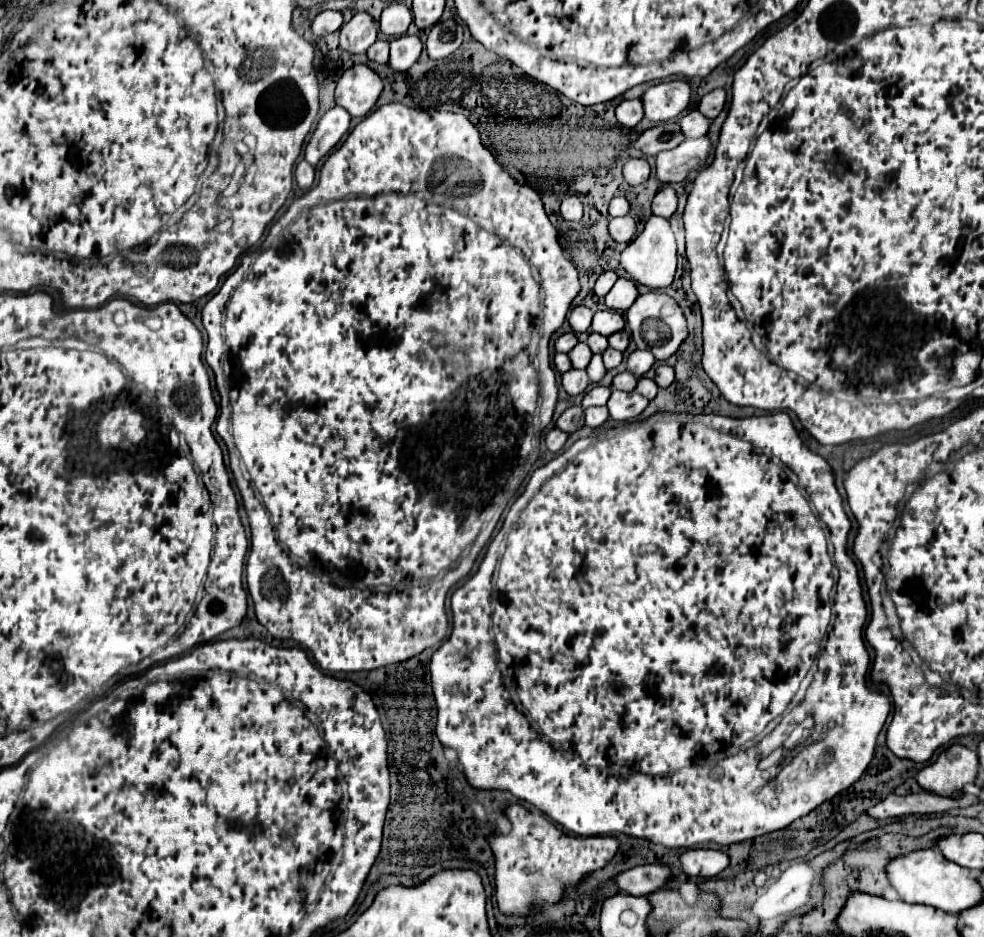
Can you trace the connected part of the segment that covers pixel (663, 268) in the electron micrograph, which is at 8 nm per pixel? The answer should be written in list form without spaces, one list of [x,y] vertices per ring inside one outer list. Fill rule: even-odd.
[[[655,215],[649,217],[645,221],[643,231],[621,251],[621,267],[639,285],[645,285],[651,289],[669,287],[677,271],[677,249],[675,249],[675,237],[669,227],[669,221],[663,217],[655,217]]]

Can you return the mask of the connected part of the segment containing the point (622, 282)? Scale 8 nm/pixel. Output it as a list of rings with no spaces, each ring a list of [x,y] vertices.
[[[619,277],[615,281],[615,285],[611,287],[611,291],[605,295],[605,305],[609,309],[615,309],[615,311],[627,311],[635,299],[637,299],[637,287],[631,279],[623,279]]]

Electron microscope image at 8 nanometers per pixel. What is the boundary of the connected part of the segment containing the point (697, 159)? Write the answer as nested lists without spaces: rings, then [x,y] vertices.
[[[685,139],[681,145],[669,151],[661,151],[655,157],[655,175],[663,185],[681,183],[691,171],[701,169],[709,155],[709,139]]]

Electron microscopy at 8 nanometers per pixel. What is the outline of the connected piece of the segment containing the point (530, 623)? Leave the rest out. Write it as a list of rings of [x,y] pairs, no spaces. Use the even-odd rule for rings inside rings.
[[[661,412],[661,413],[656,413],[656,414],[654,414],[654,415],[652,415],[652,416],[650,416],[650,417],[649,417],[649,418],[647,418],[647,419],[645,419],[645,420],[643,420],[643,421],[639,421],[639,423],[635,423],[635,425],[633,425],[633,427],[625,427],[625,429],[621,429],[621,431],[617,431],[617,429],[615,429],[615,431],[613,431],[613,429],[611,429],[611,431],[609,431],[609,433],[607,433],[607,435],[605,435],[605,437],[601,437],[601,439],[599,439],[599,437],[587,437],[587,439],[579,439],[579,441],[577,441],[577,443],[575,443],[575,445],[573,445],[573,447],[569,447],[569,449],[567,449],[567,451],[565,451],[565,453],[563,453],[563,455],[559,455],[559,457],[555,457],[555,459],[553,459],[553,461],[551,461],[551,463],[547,463],[547,465],[545,465],[545,467],[539,467],[539,469],[537,469],[537,471],[535,471],[535,473],[533,473],[533,477],[531,477],[531,479],[529,479],[529,483],[527,483],[527,487],[525,487],[525,491],[523,491],[523,493],[521,493],[521,495],[519,495],[519,497],[517,497],[517,501],[515,501],[515,503],[513,503],[513,505],[511,505],[511,511],[509,511],[509,515],[507,515],[507,519],[505,519],[505,523],[503,523],[503,527],[501,527],[501,531],[499,531],[499,533],[497,533],[497,537],[495,537],[495,539],[493,539],[493,541],[491,541],[491,543],[489,543],[489,549],[487,549],[487,553],[485,553],[485,557],[483,557],[483,561],[481,561],[481,565],[479,565],[479,571],[477,571],[477,573],[475,573],[475,575],[473,575],[473,577],[471,577],[471,579],[467,579],[467,581],[465,581],[465,583],[463,583],[463,587],[459,587],[459,589],[457,589],[457,591],[455,591],[455,593],[453,593],[453,597],[451,597],[451,613],[453,613],[453,629],[451,629],[451,635],[449,635],[449,639],[447,639],[447,641],[445,641],[445,643],[443,643],[443,645],[441,645],[441,647],[439,647],[439,649],[437,649],[437,651],[435,651],[435,653],[433,653],[433,657],[431,657],[431,685],[433,685],[433,695],[435,695],[435,701],[437,701],[437,727],[435,727],[435,729],[437,729],[437,737],[439,737],[439,741],[441,741],[441,743],[443,743],[443,745],[445,745],[445,747],[451,747],[451,749],[455,749],[455,751],[457,751],[457,757],[459,757],[459,763],[461,763],[461,765],[463,765],[463,773],[465,773],[465,777],[467,777],[467,781],[469,781],[469,785],[473,785],[473,787],[475,787],[475,789],[487,789],[487,791],[491,791],[491,789],[497,789],[497,791],[509,791],[509,793],[511,793],[511,795],[515,795],[515,797],[517,797],[517,799],[521,799],[521,801],[525,801],[525,803],[531,803],[531,805],[533,805],[533,807],[535,807],[535,809],[539,809],[539,811],[541,811],[541,813],[543,813],[543,815],[547,815],[547,817],[551,817],[551,819],[553,819],[553,821],[555,821],[555,823],[559,823],[559,825],[561,825],[561,827],[565,827],[565,829],[567,829],[567,831],[571,831],[571,833],[575,833],[575,835],[583,835],[583,837],[593,837],[593,835],[613,835],[613,833],[625,833],[625,835],[631,835],[631,837],[639,837],[639,839],[647,839],[647,841],[651,841],[651,843],[659,843],[659,845],[663,845],[663,847],[669,847],[669,849],[679,849],[679,847],[695,847],[695,845],[703,845],[703,846],[704,846],[704,847],[705,847],[705,846],[708,846],[708,845],[710,845],[710,844],[713,844],[713,843],[714,843],[714,844],[716,844],[716,845],[733,845],[733,843],[741,843],[741,841],[745,841],[745,839],[753,839],[753,837],[759,837],[759,835],[765,835],[765,833],[771,833],[771,831],[777,831],[777,829],[783,829],[783,827],[787,827],[787,825],[789,825],[789,823],[793,823],[793,821],[795,821],[795,819],[799,819],[799,817],[803,817],[803,815],[807,815],[807,813],[809,813],[809,811],[811,811],[811,809],[815,809],[815,807],[819,807],[819,805],[821,805],[821,803],[823,803],[823,801],[827,801],[827,799],[831,799],[831,797],[833,797],[833,795],[837,795],[837,793],[839,793],[839,791],[843,791],[843,789],[847,789],[847,787],[851,787],[851,785],[853,785],[853,783],[855,783],[855,781],[857,781],[857,779],[859,779],[859,777],[861,777],[861,775],[863,775],[863,771],[865,771],[865,769],[867,769],[867,765],[869,765],[869,763],[871,763],[871,759],[873,759],[873,753],[875,753],[875,745],[877,745],[877,735],[879,735],[879,731],[881,731],[881,729],[883,729],[883,725],[885,725],[885,719],[887,719],[887,715],[889,715],[889,711],[891,711],[891,701],[889,701],[889,697],[887,697],[887,695],[885,695],[885,693],[883,693],[883,691],[879,691],[879,689],[877,689],[877,687],[869,687],[869,683],[867,683],[867,671],[869,671],[869,663],[871,663],[871,659],[869,659],[869,653],[867,653],[867,647],[865,647],[865,641],[863,641],[863,625],[865,625],[865,621],[867,621],[867,605],[865,605],[865,601],[863,601],[863,587],[861,587],[861,581],[859,581],[859,571],[857,571],[857,565],[855,565],[855,561],[853,561],[853,559],[851,559],[851,557],[849,557],[849,555],[847,555],[847,539],[849,539],[849,531],[851,531],[851,521],[849,521],[849,517],[847,517],[847,513],[845,513],[845,509],[843,509],[843,499],[841,499],[841,495],[839,495],[839,491],[837,491],[837,487],[835,487],[835,473],[833,473],[833,469],[831,469],[831,465],[829,465],[829,463],[827,463],[827,459],[825,459],[825,457],[821,457],[821,455],[815,455],[815,453],[811,453],[811,451],[809,451],[809,449],[807,449],[807,447],[805,447],[805,445],[803,445],[803,441],[801,441],[801,437],[799,437],[799,433],[797,433],[797,431],[795,431],[795,427],[793,427],[793,421],[791,421],[791,417],[789,417],[789,415],[787,415],[787,413],[784,413],[784,412],[777,412],[777,413],[773,413],[773,414],[770,414],[770,415],[762,415],[762,416],[751,416],[751,417],[745,417],[745,418],[741,418],[741,419],[739,419],[739,418],[731,418],[731,417],[726,417],[726,416],[722,416],[722,415],[719,415],[719,414],[714,414],[714,413],[711,413],[711,414],[702,414],[702,415],[691,415],[691,414],[688,414],[688,413],[669,413],[669,412]],[[821,519],[823,519],[823,523],[825,523],[825,525],[827,525],[827,527],[829,527],[829,529],[831,529],[831,537],[833,537],[833,543],[835,543],[835,563],[833,563],[833,559],[831,559],[831,555],[829,555],[829,547],[827,547],[827,539],[825,539],[825,531],[823,531],[823,527],[821,527]],[[827,627],[831,627],[831,633],[829,633],[829,639],[827,639],[827,645],[825,645],[825,649],[823,649],[823,655],[821,655],[821,659],[819,659],[819,671],[817,671],[817,675],[815,675],[815,679],[813,679],[813,683],[811,683],[811,687],[809,687],[809,689],[807,689],[807,692],[806,692],[806,695],[805,695],[805,699],[804,699],[804,701],[805,701],[805,702],[807,702],[807,703],[809,703],[809,706],[807,706],[807,705],[805,705],[805,704],[804,704],[804,705],[801,705],[801,706],[798,706],[798,707],[796,707],[796,708],[795,708],[795,709],[793,709],[793,710],[792,710],[792,711],[791,711],[791,712],[789,712],[789,713],[787,713],[787,714],[785,714],[785,715],[784,715],[784,716],[783,716],[783,718],[782,718],[782,720],[781,720],[781,722],[780,722],[780,723],[779,723],[779,725],[778,725],[778,726],[777,726],[777,727],[776,727],[776,728],[775,728],[775,729],[774,729],[774,730],[773,730],[773,731],[772,731],[772,732],[771,732],[771,733],[770,733],[770,734],[768,734],[768,735],[767,735],[767,736],[765,736],[765,737],[764,737],[764,738],[763,738],[763,739],[762,739],[762,740],[761,740],[761,741],[760,741],[760,742],[759,742],[759,743],[758,743],[758,744],[756,744],[756,745],[753,745],[753,746],[751,746],[751,747],[750,747],[750,748],[748,748],[748,749],[745,749],[745,750],[743,750],[743,751],[742,751],[742,750],[741,750],[741,751],[739,751],[739,753],[737,753],[737,755],[731,755],[731,757],[727,757],[727,753],[729,753],[729,749],[731,749],[731,747],[743,747],[743,745],[745,745],[745,743],[747,743],[747,741],[753,741],[753,739],[755,739],[755,737],[757,737],[757,735],[759,735],[759,733],[761,733],[761,731],[763,731],[763,729],[765,729],[765,727],[767,727],[767,725],[769,725],[769,723],[771,723],[771,721],[773,721],[773,719],[775,719],[775,717],[777,717],[777,715],[783,715],[783,711],[785,711],[785,709],[787,709],[787,705],[789,705],[789,703],[791,703],[791,701],[793,701],[793,695],[795,695],[795,693],[797,693],[797,691],[799,691],[799,685],[801,685],[801,681],[803,681],[803,677],[805,677],[805,675],[807,675],[807,671],[809,671],[809,669],[811,669],[811,665],[813,665],[813,663],[815,663],[815,659],[817,659],[817,655],[819,655],[819,649],[821,649],[821,643],[823,643],[823,637],[825,637],[825,635],[827,635]],[[812,712],[813,712],[813,717],[815,717],[815,721],[816,721],[816,723],[821,723],[821,725],[823,725],[823,733],[825,733],[825,737],[823,737],[823,739],[821,739],[821,741],[817,741],[817,743],[813,743],[813,747],[807,747],[807,749],[805,749],[805,755],[797,755],[797,759],[793,759],[793,761],[791,761],[791,763],[789,763],[789,765],[787,765],[787,767],[783,767],[783,771],[781,771],[781,773],[779,773],[779,775],[777,775],[777,777],[775,777],[775,779],[773,779],[773,781],[769,781],[769,783],[765,783],[765,787],[759,787],[759,789],[755,789],[755,779],[761,779],[761,771],[759,771],[759,769],[757,769],[757,761],[760,761],[760,760],[761,760],[761,759],[762,759],[762,758],[763,758],[763,757],[765,757],[765,756],[767,756],[767,755],[769,755],[769,754],[770,754],[770,753],[771,753],[771,752],[772,752],[772,751],[773,751],[773,750],[775,750],[775,749],[776,749],[776,748],[778,748],[778,747],[779,747],[779,746],[781,746],[781,745],[782,745],[782,744],[783,744],[783,742],[784,742],[784,741],[785,741],[785,740],[786,740],[786,738],[787,738],[787,737],[788,737],[788,736],[789,736],[789,735],[790,735],[790,733],[791,733],[791,732],[792,732],[792,731],[793,731],[793,730],[794,730],[794,729],[795,729],[795,728],[796,728],[796,727],[797,727],[797,726],[798,726],[798,725],[799,725],[799,724],[800,724],[800,723],[801,723],[801,722],[802,722],[802,721],[803,721],[803,720],[804,720],[804,719],[805,719],[805,718],[806,718],[806,717],[807,717],[807,716],[808,716],[808,715],[809,715],[809,714],[810,714],[810,713],[812,713]],[[721,767],[745,767],[745,769],[743,769],[743,771],[745,771],[745,773],[741,773],[741,771],[737,771],[737,777],[735,777],[735,773],[733,773],[733,771],[727,771],[727,769],[725,769],[725,771],[723,771],[723,769],[721,769]],[[635,773],[645,773],[645,775],[649,775],[649,777],[653,777],[653,779],[629,779],[629,777],[631,777],[631,775],[635,775]]]

